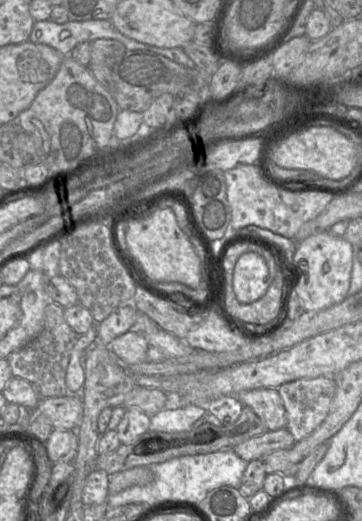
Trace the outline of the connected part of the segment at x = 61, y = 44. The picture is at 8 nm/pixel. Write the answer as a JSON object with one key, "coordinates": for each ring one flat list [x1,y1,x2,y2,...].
{"coordinates":[[93,19,86,21,68,21,64,24,58,24,49,20,36,21,33,25,31,31,29,42,45,44,60,52,62,55,70,55,72,50,76,45,82,42,93,42,97,39,116,39,120,41,127,50,149,50,154,53,160,54,178,64,181,64,188,68,194,68,195,63,186,55,182,48,160,48,145,43,138,42,134,39,131,39,121,32,119,32,111,20,108,19]]}

